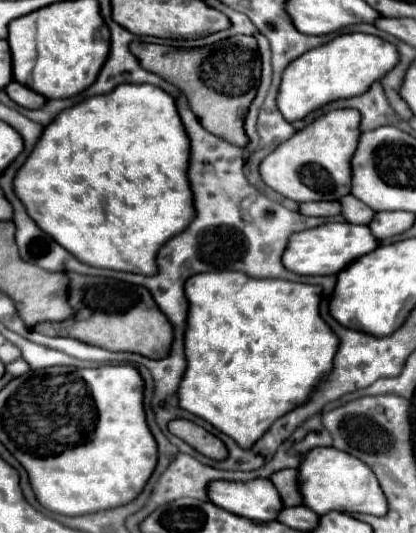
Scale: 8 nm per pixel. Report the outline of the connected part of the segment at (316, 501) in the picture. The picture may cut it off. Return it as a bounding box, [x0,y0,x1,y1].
[298,447,386,515]

